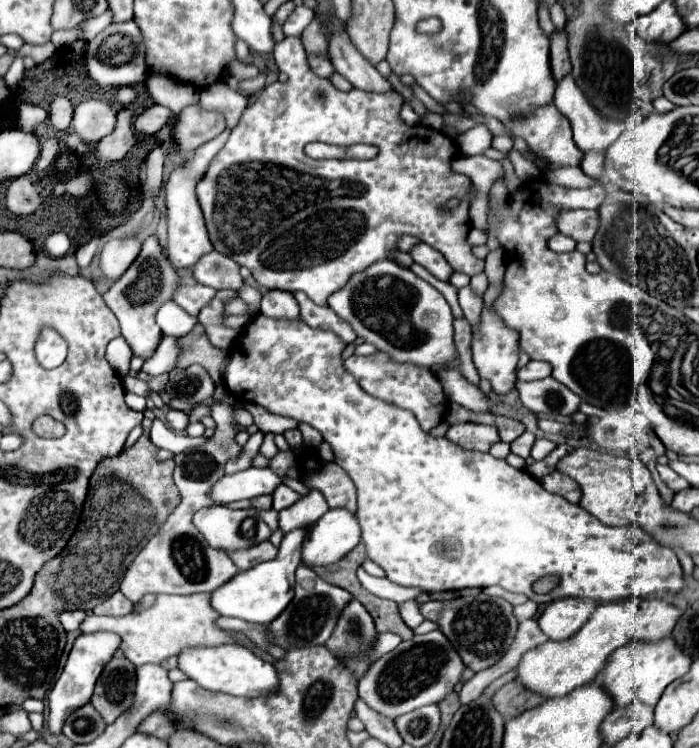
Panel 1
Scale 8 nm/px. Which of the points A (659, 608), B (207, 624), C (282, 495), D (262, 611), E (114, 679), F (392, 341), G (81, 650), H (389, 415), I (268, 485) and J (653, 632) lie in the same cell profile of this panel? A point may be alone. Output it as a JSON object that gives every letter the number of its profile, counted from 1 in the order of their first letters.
{"A":1,"B":2,"C":3,"D":4,"E":5,"F":6,"G":7,"H":8,"I":9,"J":1}

